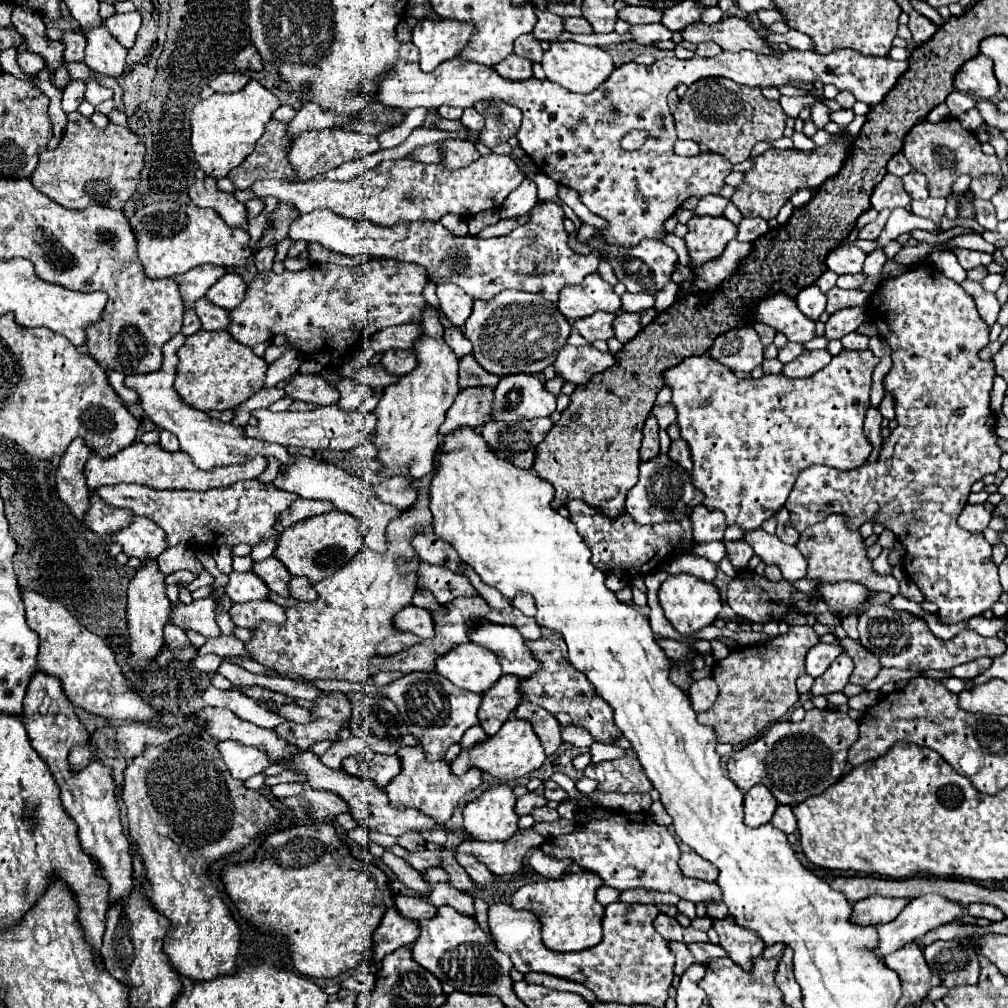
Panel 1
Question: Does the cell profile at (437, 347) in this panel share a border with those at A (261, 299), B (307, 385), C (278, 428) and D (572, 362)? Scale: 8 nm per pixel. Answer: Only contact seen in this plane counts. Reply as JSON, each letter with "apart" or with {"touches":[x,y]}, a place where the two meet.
{"A":{"touches":[422,312]},"B":"apart","C":{"touches":[374,426]},"D":"apart"}

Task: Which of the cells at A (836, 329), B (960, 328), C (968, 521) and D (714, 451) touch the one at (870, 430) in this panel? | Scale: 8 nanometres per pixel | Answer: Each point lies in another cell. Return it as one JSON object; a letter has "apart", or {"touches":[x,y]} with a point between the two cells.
{"A":"apart","B":{"touches":[878,454]},"C":"apart","D":{"touches":[866,434]}}

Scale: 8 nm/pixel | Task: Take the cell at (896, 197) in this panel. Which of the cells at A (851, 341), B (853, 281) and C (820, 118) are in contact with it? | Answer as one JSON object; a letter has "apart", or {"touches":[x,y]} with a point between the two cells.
{"A":"apart","B":"apart","C":"apart"}

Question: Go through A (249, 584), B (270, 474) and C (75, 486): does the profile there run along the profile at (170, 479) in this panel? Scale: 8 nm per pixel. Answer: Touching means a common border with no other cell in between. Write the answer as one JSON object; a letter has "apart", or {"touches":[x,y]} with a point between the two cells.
{"A":"apart","B":{"touches":[265,467]},"C":{"touches":[84,472]}}

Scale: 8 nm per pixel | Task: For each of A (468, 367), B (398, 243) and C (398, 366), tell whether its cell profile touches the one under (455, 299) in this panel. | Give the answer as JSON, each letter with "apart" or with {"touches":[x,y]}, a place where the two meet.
{"A":"apart","B":{"touches":[458,287]},"C":"apart"}

